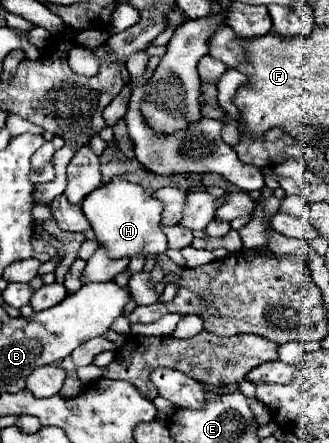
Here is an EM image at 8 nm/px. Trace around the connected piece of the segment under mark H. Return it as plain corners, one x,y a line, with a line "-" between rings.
118,177
112,183
102,185
82,201
82,211
90,221
90,227
96,233
98,243
104,245
104,249
108,251
108,255
112,255
112,259
158,257
168,249
166,235
162,233
160,227
162,203
146,195
144,189
134,183
128,183

